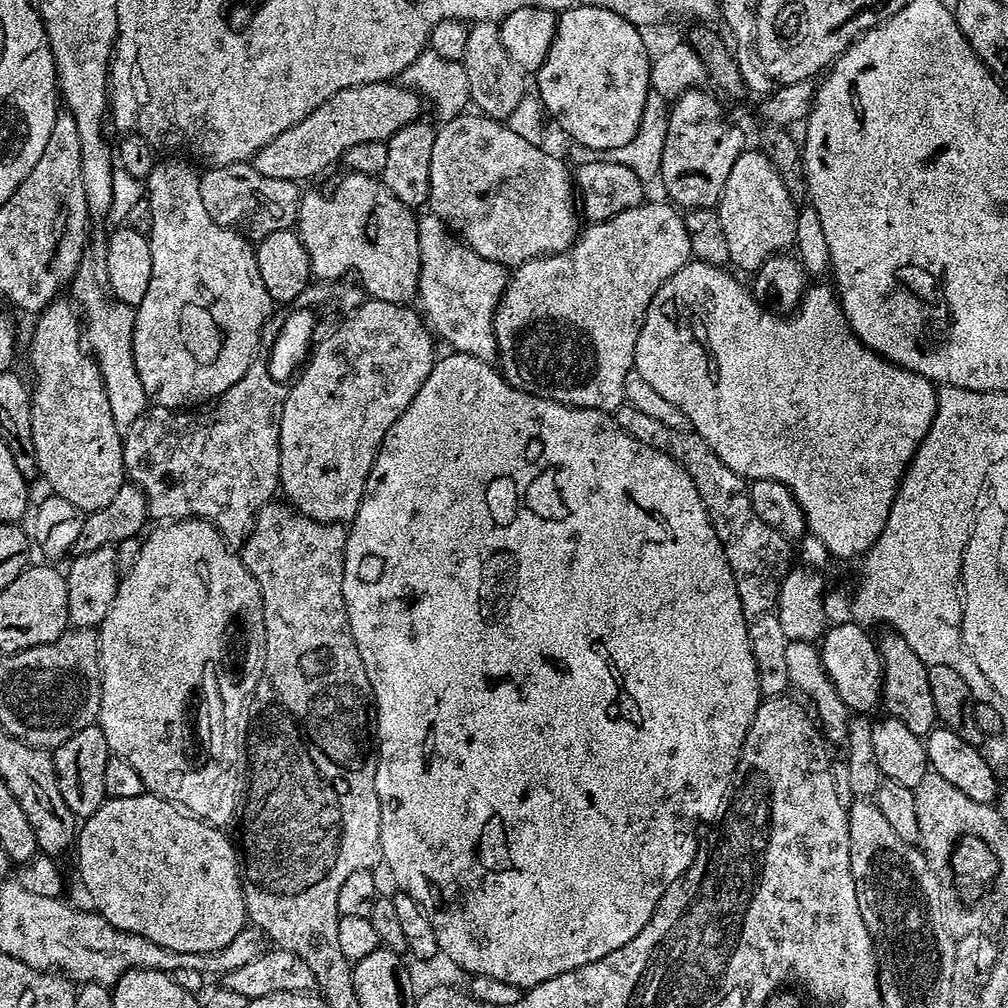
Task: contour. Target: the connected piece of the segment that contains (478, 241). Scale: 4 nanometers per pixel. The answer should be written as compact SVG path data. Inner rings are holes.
M483 114L468 115L445 120L436 128L434 154L430 154L431 215L443 220L478 254L507 268L517 268L526 260L570 248L578 234L571 169L558 157L544 152L543 147L531 145L514 134L507 123Z

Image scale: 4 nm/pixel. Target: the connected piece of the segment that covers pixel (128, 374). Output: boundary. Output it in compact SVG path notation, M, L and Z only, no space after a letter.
M105 233L99 239L92 236L83 250L82 261L79 262L78 270L75 271L68 290L73 301L80 307L85 322L84 338L103 375L115 424L122 430L126 430L133 424L135 418L147 411L148 399L133 360L135 307L110 299L107 291L99 286L95 277L98 271L106 270L108 254L108 236Z

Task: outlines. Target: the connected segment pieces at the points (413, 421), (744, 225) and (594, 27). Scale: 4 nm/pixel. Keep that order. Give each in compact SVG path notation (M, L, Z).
M449 351L447 355L441 355L432 365L426 382L422 382L422 390L414 394L414 402L406 406L398 422L390 426L386 438L380 443L374 466L368 475L364 497L360 499L358 514L348 528L342 594L350 634L358 646L362 666L366 666L366 678L370 678L372 687L374 740L378 745L376 785L382 810L380 855L383 863L388 863L396 879L395 887L414 898L414 902L418 902L426 914L430 926L434 926L434 938L438 938L438 946L445 957L448 955L467 974L502 978L502 982L510 982L527 990L558 974L566 974L598 958L606 958L606 954L618 950L618 946L626 946L626 942L630 942L630 938L634 938L634 934L638 934L638 930L650 922L662 894L666 894L666 890L689 868L696 856L696 824L703 820L715 821L726 807L732 777L736 774L740 751L746 742L746 730L750 730L750 722L754 722L754 714L762 697L754 654L750 650L749 617L742 610L742 602L738 602L734 574L730 570L730 562L726 562L722 542L708 520L708 511L690 474L686 474L682 465L671 454L646 442L638 442L638 438L630 438L630 434L618 426L615 415L589 408L571 408L557 400L535 396L507 384L489 361L479 360L465 352Z
M746 150L740 155L738 162L734 162L730 169L730 178L726 178L726 186L720 195L718 211L722 218L722 231L726 233L726 247L730 250L728 258L733 269L741 268L742 271L748 272L747 274L754 274L762 266L762 262L766 262L766 258L795 245L798 204L791 200L785 183L761 150Z
M578 6L577 8L567 8L565 12L559 13L556 22L556 33L554 34L554 42L550 46L550 50L546 54L546 58L542 62L542 66L534 73L536 80L535 91L538 93L540 103L543 104L543 111L549 117L551 115L556 119L556 124L569 136L573 145L593 148L598 151L614 150L616 147L625 146L626 142L630 142L638 132L638 126L642 119L642 110L652 79L650 78L650 70L652 69L652 60L650 59L650 48L640 37L641 29L630 23L626 18L622 18L618 14L614 14L605 8L598 6Z

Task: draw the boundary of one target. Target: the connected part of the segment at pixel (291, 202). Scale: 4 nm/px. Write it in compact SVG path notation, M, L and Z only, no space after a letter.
M245 162L209 167L200 177L200 193L206 211L218 226L233 228L245 238L259 238L295 225L302 188L295 180L266 178L266 174L258 174L251 163Z

